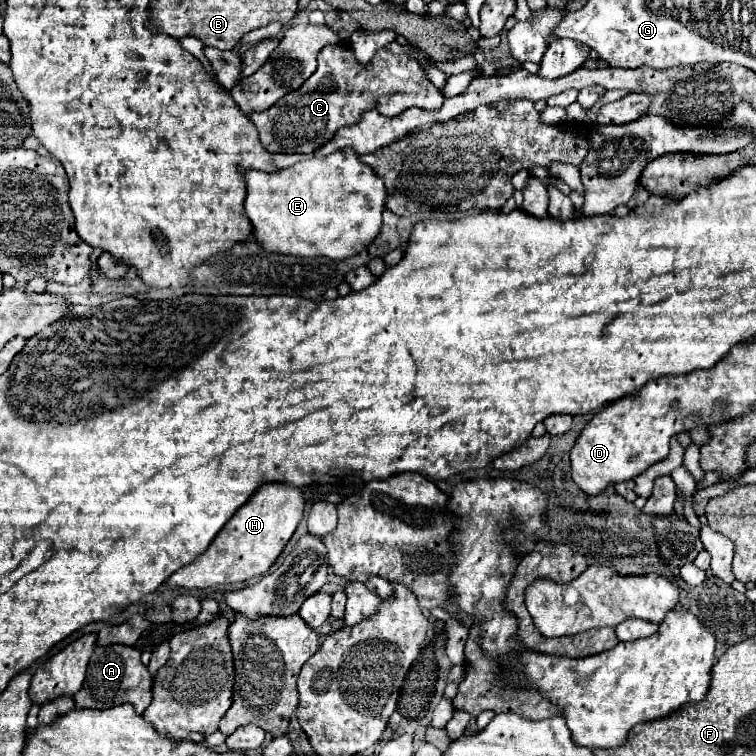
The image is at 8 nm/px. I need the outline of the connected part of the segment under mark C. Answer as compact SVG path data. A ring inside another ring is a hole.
M336 44L320 52L318 70L298 90L286 94L268 110L250 114L250 120L256 124L260 142L268 152L312 154L332 140L338 128L356 124L366 110L376 108L380 114L392 118L412 106L440 108L440 104L444 104L444 96L428 82L414 58L406 54L394 56L382 48L370 66L364 68L348 44ZM378 100L384 104L378 104Z

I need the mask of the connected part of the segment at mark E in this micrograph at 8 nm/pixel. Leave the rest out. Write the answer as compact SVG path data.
M352 148L322 158L312 156L276 174L250 170L246 172L246 187L246 214L254 224L256 242L262 244L266 252L302 258L326 256L332 260L342 260L370 246L382 228L386 188L382 184L382 178L378 178L368 164L362 164Z

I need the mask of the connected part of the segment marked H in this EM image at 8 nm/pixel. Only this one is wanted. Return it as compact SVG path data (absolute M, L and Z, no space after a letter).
M264 484L234 516L224 524L220 534L210 542L196 562L174 572L166 586L170 588L210 588L222 584L246 582L268 572L268 568L282 554L304 514L304 496L298 488L288 484Z

